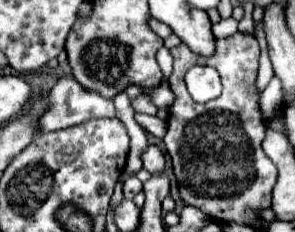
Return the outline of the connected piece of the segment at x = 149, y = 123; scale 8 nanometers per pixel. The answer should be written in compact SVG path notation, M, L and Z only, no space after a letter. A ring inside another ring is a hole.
M136 113L136 121L138 121L138 125L140 125L144 131L152 133L152 135L158 137L158 139L162 139L164 133L166 133L166 121L162 121L162 119L158 119L158 117L150 117L150 115Z

